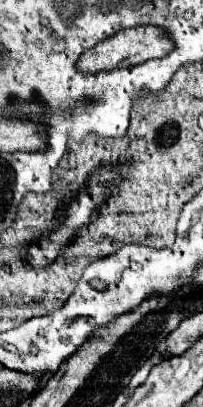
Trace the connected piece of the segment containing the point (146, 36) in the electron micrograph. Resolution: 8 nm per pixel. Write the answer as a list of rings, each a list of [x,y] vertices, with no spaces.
[[[150,24],[150,26],[136,26],[136,28],[120,30],[114,36],[108,36],[102,42],[98,42],[94,48],[86,50],[78,58],[76,68],[80,72],[84,72],[84,74],[98,74],[98,72],[104,72],[104,70],[130,68],[130,66],[138,66],[138,64],[154,60],[154,58],[164,58],[172,50],[174,50],[174,40],[170,38],[170,34],[164,28],[158,28],[154,24]]]

